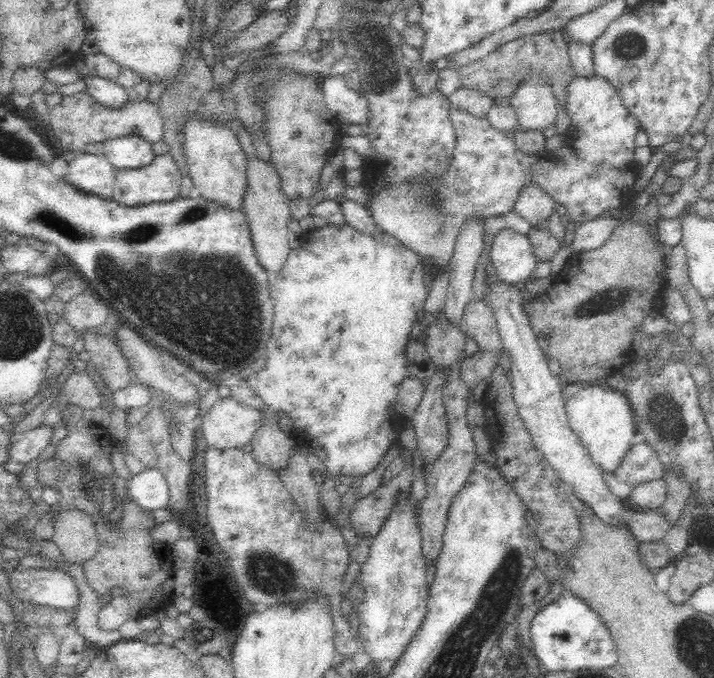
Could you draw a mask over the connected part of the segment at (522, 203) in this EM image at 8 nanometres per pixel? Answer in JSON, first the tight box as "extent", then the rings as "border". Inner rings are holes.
{"extent":[515,185,556,226],"border":[[[536,185],[526,187],[516,202],[515,212],[518,218],[524,219],[528,224],[534,226],[549,220],[555,212],[556,204],[552,197],[548,196]]]}

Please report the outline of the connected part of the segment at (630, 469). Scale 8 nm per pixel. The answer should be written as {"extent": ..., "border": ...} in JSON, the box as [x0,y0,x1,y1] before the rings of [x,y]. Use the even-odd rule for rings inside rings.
{"extent":[612,443,663,490],"border":[[[646,443],[631,445],[612,473],[620,484],[626,484],[631,490],[640,484],[663,478],[660,459]]]}

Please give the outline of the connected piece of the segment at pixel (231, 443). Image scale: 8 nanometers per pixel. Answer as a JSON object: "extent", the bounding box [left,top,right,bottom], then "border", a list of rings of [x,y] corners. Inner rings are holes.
{"extent":[202,396,260,449],"border":[[[231,396],[220,397],[202,419],[202,447],[243,449],[250,446],[260,426],[260,411]]]}

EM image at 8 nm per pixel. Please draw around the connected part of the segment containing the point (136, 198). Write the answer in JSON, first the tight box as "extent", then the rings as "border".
{"extent":[111,152,182,207],"border":[[[169,152],[156,155],[144,168],[119,169],[111,198],[128,207],[174,200],[179,195],[182,175]]]}

